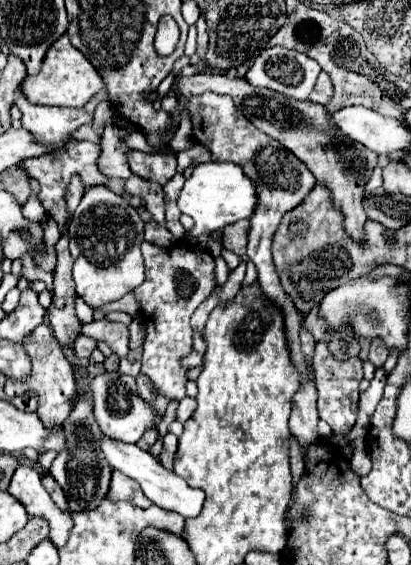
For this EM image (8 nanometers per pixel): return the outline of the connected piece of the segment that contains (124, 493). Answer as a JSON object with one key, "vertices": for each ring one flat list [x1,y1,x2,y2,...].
{"vertices":[[112,471,112,483,109,486,108,499,110,501,128,501,140,509,148,509,152,505,152,501,148,501,144,497,140,485,136,485,136,481,122,475,120,471]]}

